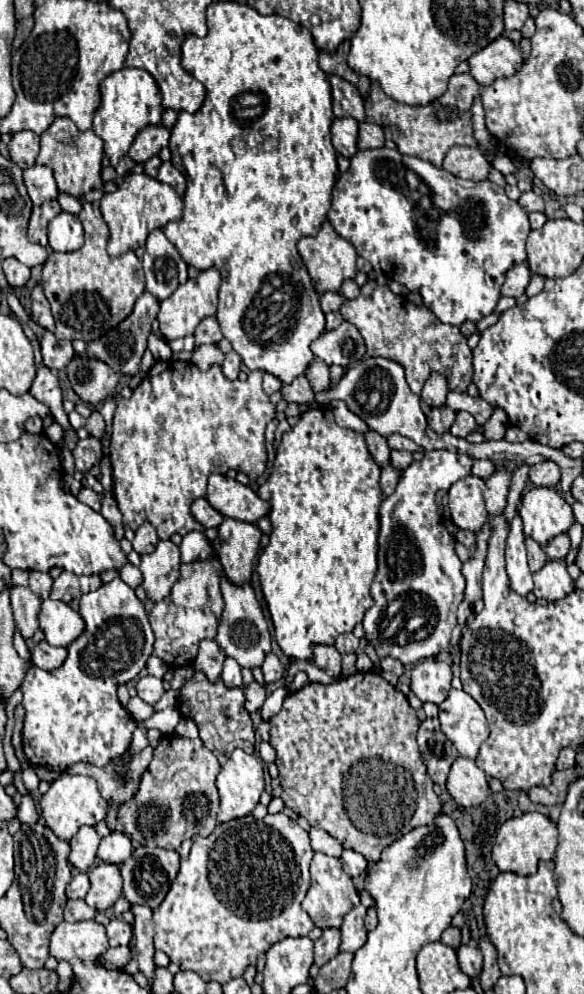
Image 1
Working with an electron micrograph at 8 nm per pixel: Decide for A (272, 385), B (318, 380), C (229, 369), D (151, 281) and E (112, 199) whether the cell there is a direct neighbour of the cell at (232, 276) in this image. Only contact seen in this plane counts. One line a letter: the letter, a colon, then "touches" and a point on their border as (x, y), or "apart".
A: touches (274, 376)
B: touches (308, 365)
C: touches (238, 355)
D: touches (174, 246)
E: touches (181, 214)

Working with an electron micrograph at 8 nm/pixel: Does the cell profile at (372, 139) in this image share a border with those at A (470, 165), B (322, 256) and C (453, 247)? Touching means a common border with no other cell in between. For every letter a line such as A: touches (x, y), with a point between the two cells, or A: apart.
A: apart
B: apart
C: touches (370, 148)

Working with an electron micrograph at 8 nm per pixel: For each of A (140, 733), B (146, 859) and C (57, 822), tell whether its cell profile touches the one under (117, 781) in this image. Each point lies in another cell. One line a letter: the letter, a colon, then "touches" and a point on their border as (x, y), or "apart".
A: touches (139, 752)
B: apart
C: touches (93, 779)

